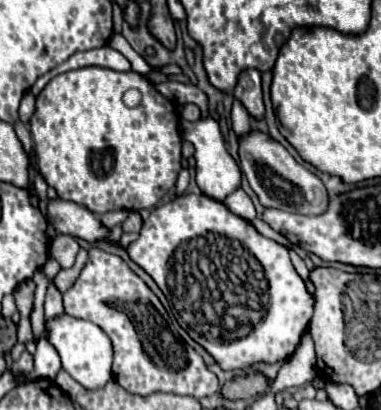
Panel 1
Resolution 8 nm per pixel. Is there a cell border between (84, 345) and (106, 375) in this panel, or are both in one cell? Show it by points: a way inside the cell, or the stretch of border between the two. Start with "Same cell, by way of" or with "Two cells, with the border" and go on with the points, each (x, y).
Same cell, by way of (91, 360)

